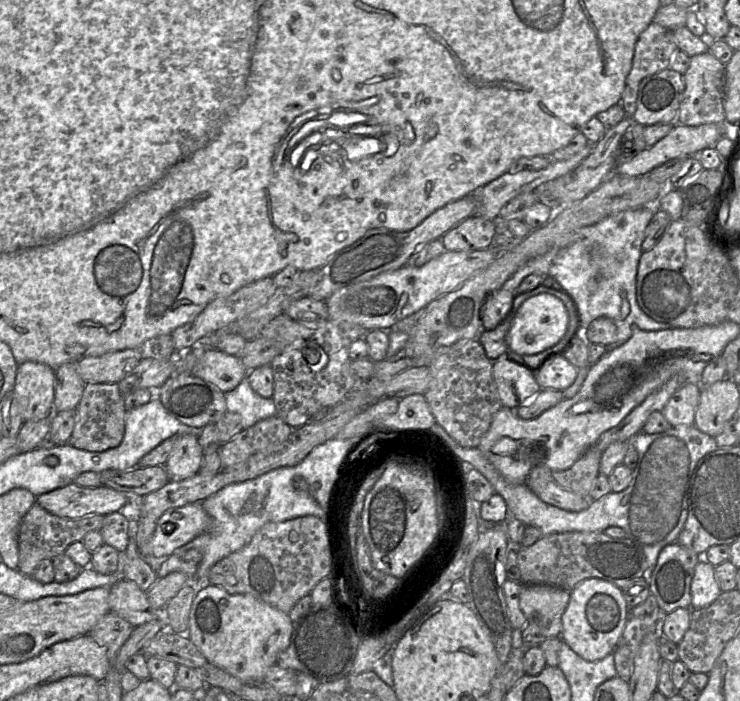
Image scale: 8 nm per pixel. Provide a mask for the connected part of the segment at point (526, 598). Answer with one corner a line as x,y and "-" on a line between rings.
524,584
520,592
520,609
527,623
535,624
545,638
561,637
562,615
570,592
544,584

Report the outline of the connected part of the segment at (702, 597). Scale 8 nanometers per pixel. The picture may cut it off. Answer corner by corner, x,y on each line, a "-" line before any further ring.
700,557
694,568
691,583
690,609
704,608
714,602
721,594
721,589
715,577
715,566

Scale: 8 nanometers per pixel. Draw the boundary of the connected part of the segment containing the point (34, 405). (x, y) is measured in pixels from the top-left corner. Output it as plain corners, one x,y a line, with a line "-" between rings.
27,361
18,366
13,394
23,423
50,418
54,412
55,370
46,364

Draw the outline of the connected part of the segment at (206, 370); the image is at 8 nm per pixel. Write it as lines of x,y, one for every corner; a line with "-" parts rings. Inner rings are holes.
209,349
194,367
192,375
227,393
235,389
247,377
248,372
238,356

